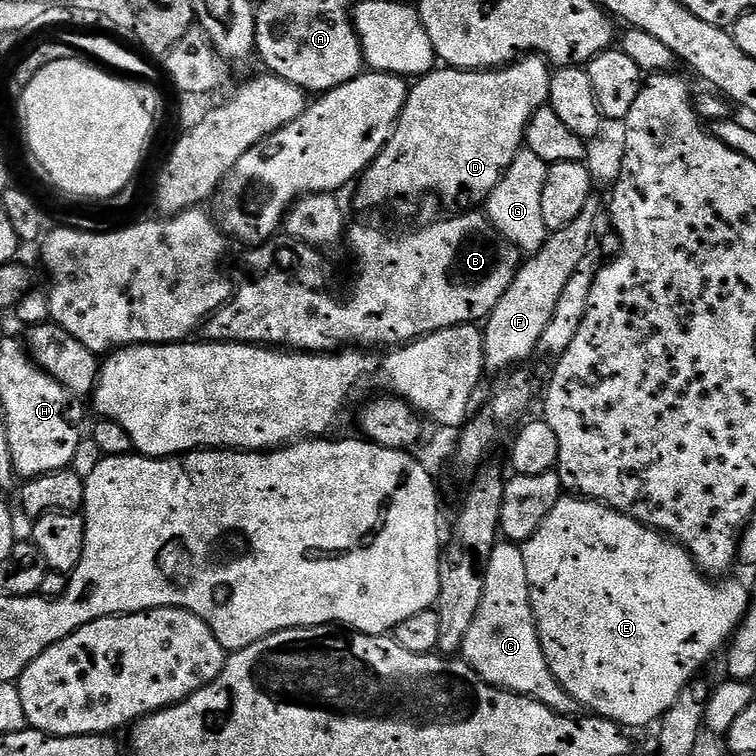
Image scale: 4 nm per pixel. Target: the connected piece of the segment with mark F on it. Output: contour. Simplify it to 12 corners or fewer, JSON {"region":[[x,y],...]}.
{"region":[[599,195],[551,233],[483,321],[484,366],[528,360],[578,262]]}

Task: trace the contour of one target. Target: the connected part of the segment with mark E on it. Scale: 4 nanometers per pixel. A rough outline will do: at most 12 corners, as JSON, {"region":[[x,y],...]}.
{"region":[[561,496],[523,541],[581,709],[655,725],[750,605],[684,545]]}

